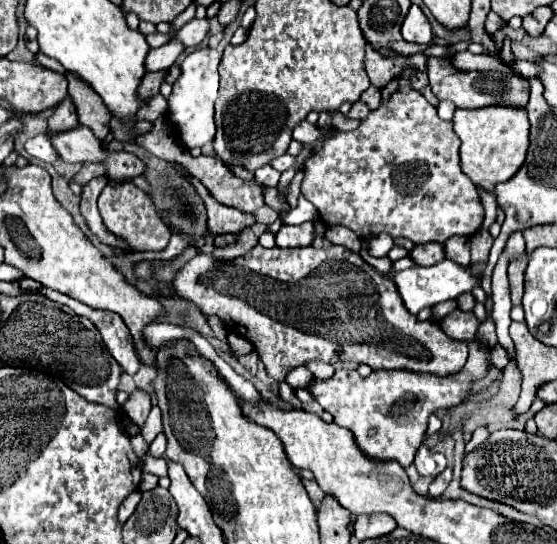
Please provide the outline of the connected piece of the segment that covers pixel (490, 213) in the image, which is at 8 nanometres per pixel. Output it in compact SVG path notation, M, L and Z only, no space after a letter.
M478 188L478 192L485 211L482 228L489 230L490 226L496 221L497 203L492 193L486 192L481 188Z

